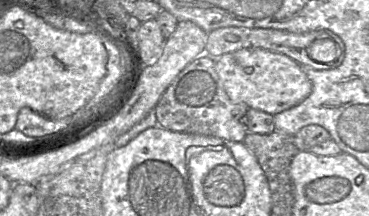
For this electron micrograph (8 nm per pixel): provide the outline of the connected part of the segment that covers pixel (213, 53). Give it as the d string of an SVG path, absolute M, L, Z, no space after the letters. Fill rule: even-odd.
M222 27L208 33L206 52L213 58L223 54L251 47L249 41L250 29L243 27Z

